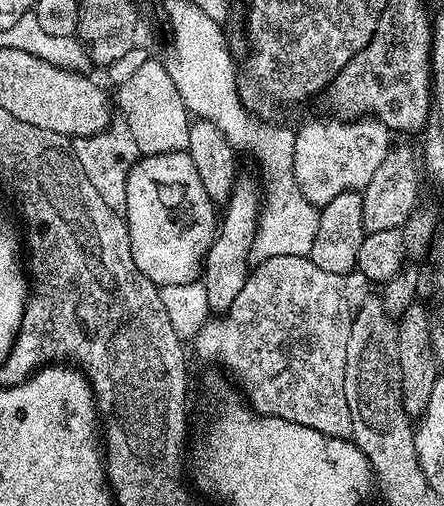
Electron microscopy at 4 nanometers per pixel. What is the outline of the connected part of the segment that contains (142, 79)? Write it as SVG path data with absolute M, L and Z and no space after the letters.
M149 58L141 62L121 82L115 94L115 106L121 109L120 117L131 128L131 137L137 145L138 155L170 154L189 149L189 123L191 115L179 96L164 61Z

